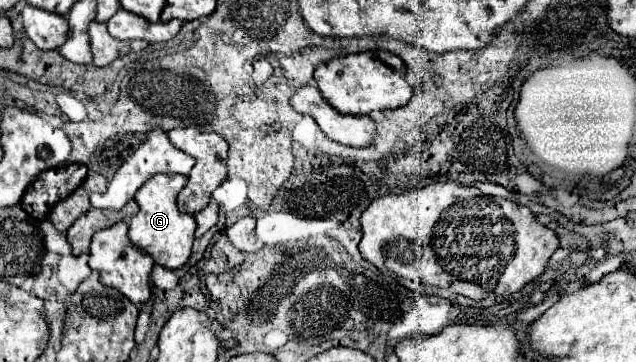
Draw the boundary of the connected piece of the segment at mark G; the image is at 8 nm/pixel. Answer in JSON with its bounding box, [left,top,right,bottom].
[129,174,195,270]

